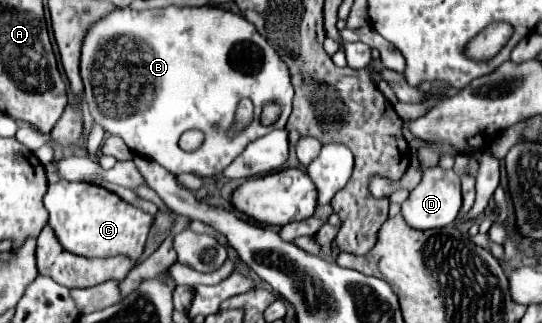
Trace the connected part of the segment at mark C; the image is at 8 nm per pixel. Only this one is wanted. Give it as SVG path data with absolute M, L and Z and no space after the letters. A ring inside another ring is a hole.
M52 183L44 195L44 207L50 213L48 225L52 227L60 245L66 251L82 257L126 255L130 259L140 259L154 227L152 215L126 203L116 193L92 183Z

